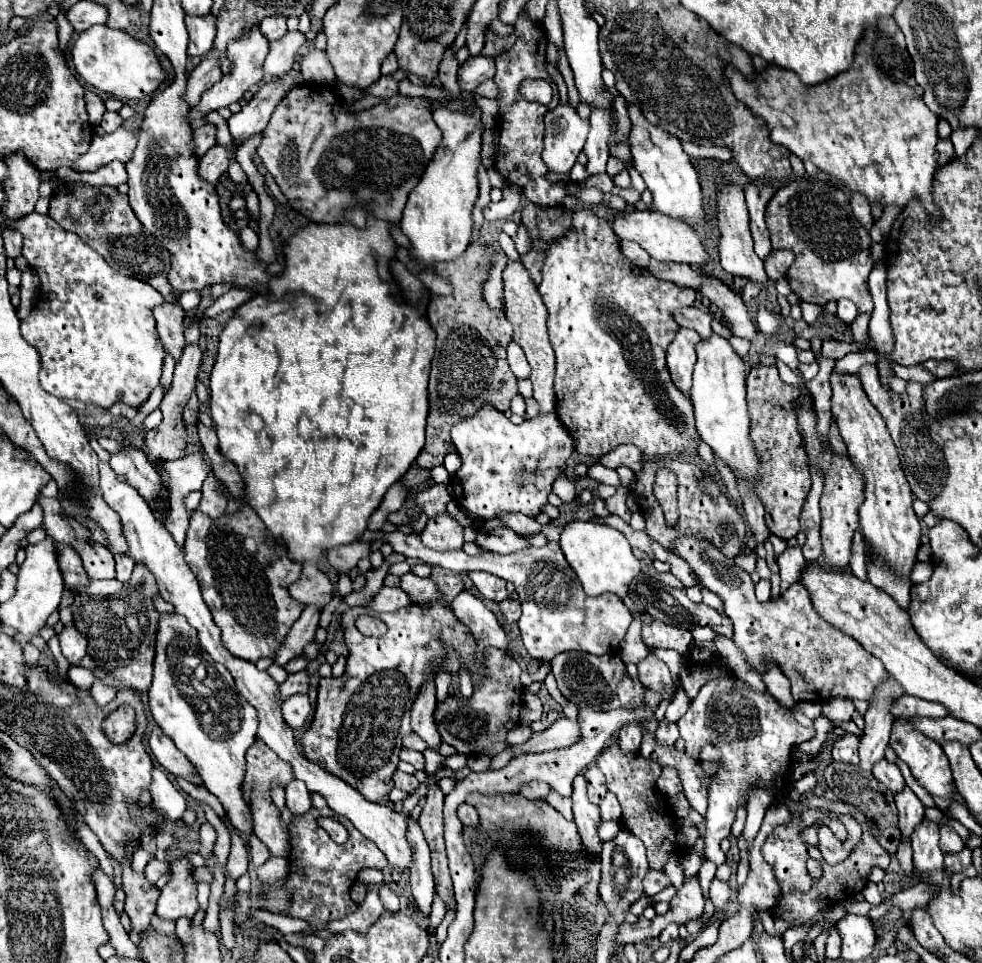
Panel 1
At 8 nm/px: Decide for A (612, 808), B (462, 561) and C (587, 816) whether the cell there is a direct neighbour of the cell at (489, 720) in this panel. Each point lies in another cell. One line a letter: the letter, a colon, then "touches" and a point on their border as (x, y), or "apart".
A: apart
B: touches (520, 680)
C: apart

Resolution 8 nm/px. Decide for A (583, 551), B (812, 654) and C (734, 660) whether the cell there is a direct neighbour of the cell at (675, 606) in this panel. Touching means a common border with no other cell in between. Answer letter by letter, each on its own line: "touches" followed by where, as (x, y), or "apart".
A: touches (630, 582)
B: touches (732, 624)
C: touches (724, 636)

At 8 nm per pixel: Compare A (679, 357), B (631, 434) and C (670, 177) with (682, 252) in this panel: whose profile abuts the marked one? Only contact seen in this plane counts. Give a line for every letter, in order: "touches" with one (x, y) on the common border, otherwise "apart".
A: apart
B: touches (613, 230)
C: touches (670, 216)

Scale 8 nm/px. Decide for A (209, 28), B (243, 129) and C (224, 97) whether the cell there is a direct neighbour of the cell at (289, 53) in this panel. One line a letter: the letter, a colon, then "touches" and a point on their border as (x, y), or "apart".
A: apart
B: touches (278, 76)
C: touches (264, 60)

